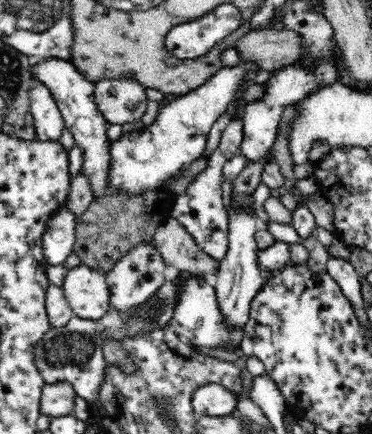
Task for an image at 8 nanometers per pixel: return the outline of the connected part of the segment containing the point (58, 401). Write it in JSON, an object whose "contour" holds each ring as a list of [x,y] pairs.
{"contour":[[[68,382],[45,384],[41,391],[40,411],[51,418],[74,415],[74,398],[78,396]]]}

